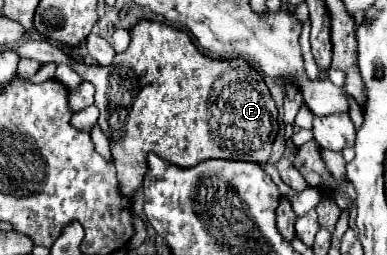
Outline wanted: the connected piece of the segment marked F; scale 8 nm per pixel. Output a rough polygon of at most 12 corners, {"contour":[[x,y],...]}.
{"contour":[[141,20],[93,82],[121,192],[147,154],[267,162],[277,108],[243,58]]}

